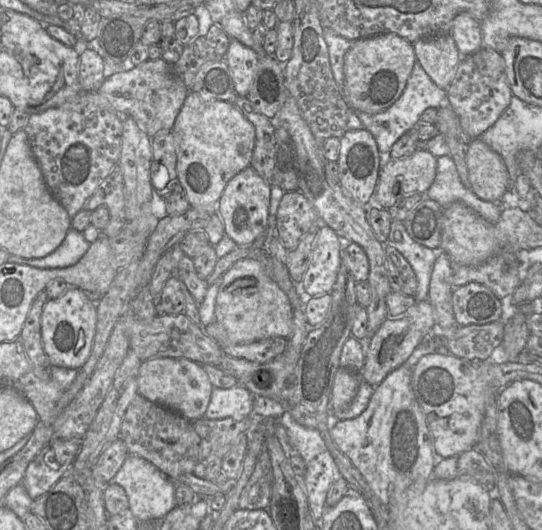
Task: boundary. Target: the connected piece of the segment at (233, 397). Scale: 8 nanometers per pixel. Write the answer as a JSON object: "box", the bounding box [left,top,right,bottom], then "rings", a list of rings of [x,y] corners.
{"box":[205,386,254,421],"rings":[[[244,386],[230,389],[213,387],[210,403],[205,413],[209,420],[232,418],[241,421],[252,413],[254,395]]]}

